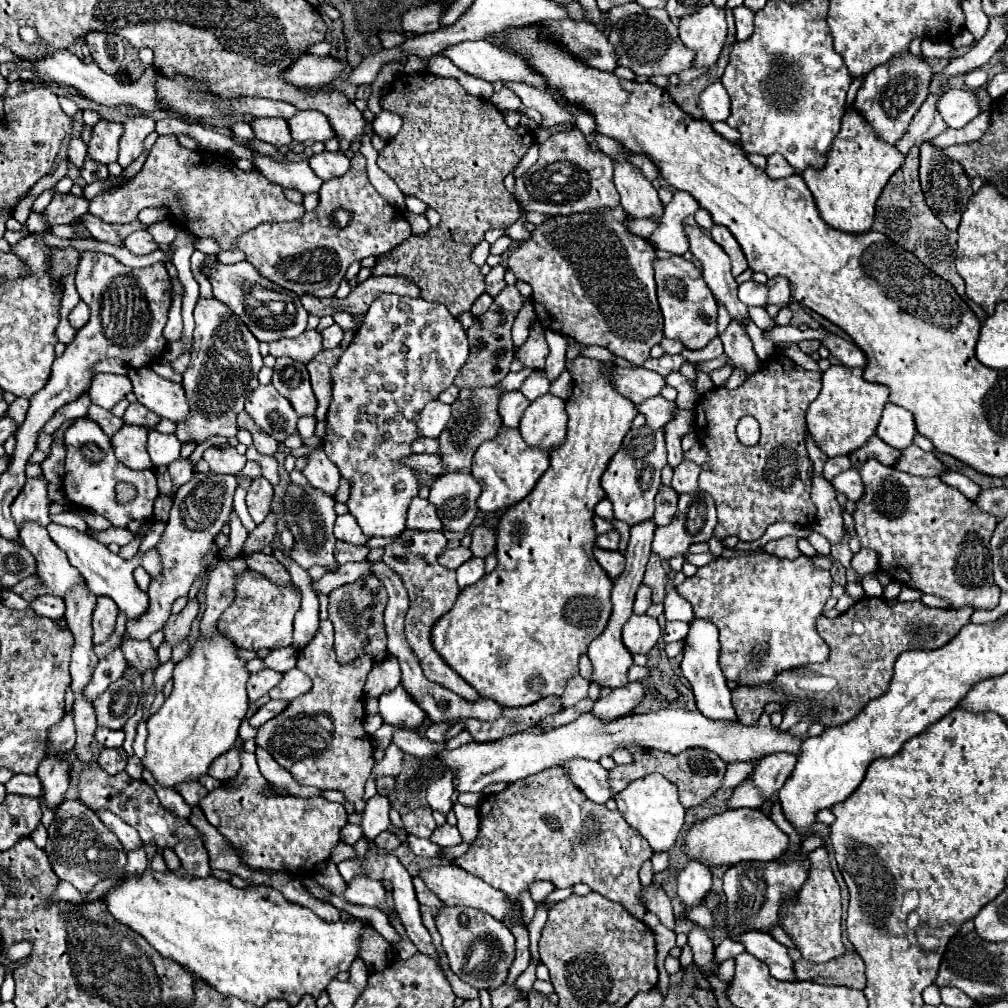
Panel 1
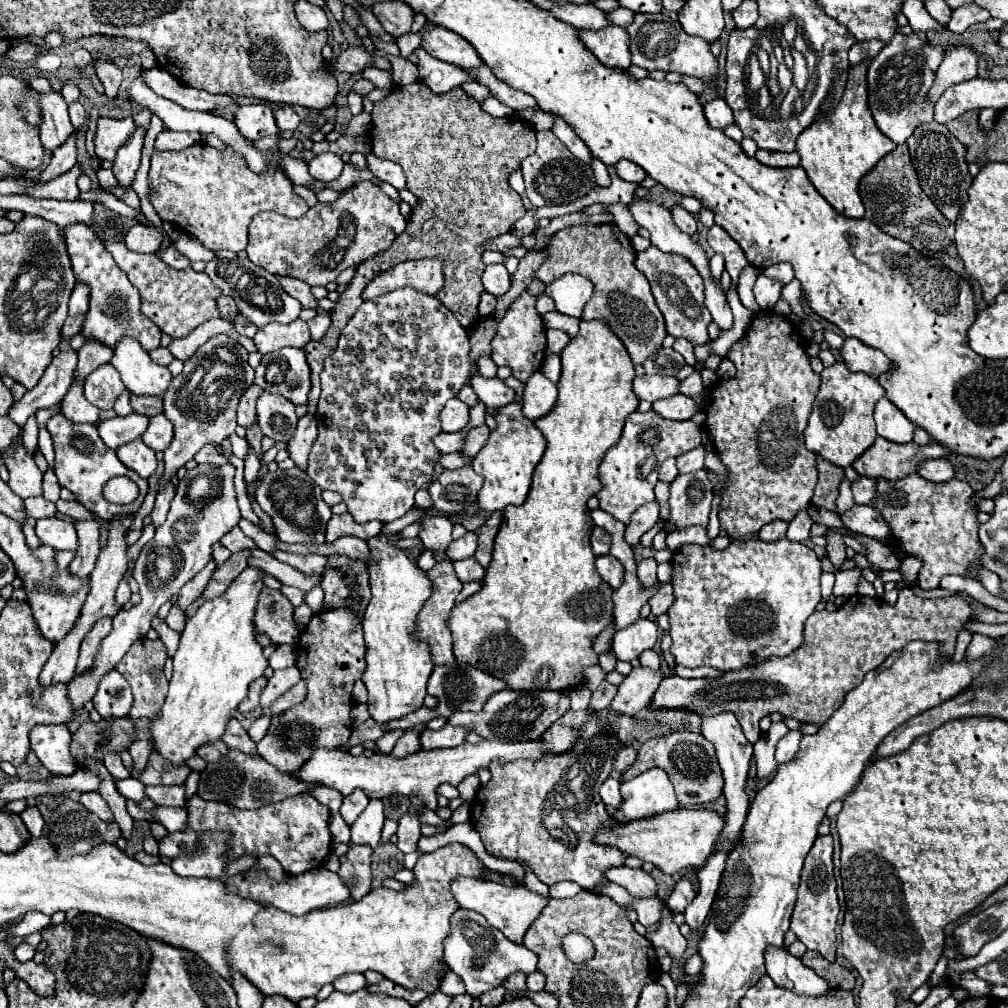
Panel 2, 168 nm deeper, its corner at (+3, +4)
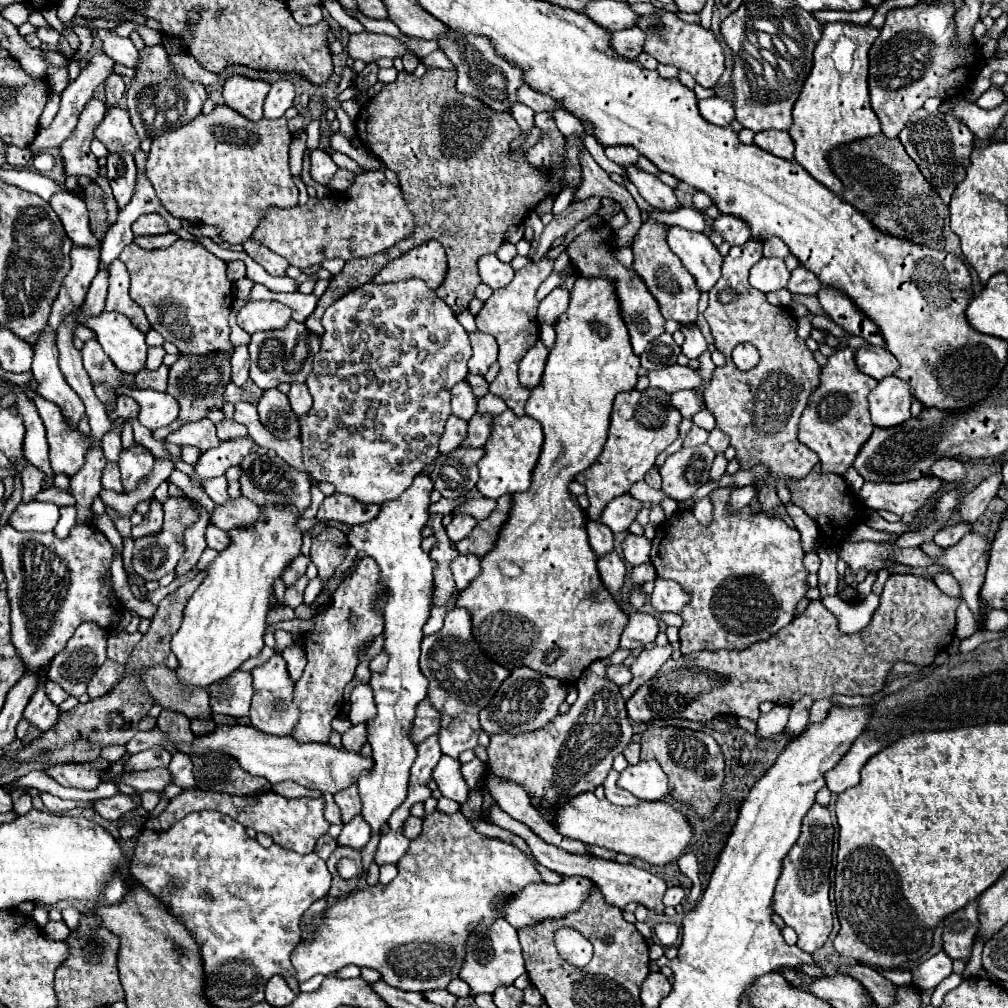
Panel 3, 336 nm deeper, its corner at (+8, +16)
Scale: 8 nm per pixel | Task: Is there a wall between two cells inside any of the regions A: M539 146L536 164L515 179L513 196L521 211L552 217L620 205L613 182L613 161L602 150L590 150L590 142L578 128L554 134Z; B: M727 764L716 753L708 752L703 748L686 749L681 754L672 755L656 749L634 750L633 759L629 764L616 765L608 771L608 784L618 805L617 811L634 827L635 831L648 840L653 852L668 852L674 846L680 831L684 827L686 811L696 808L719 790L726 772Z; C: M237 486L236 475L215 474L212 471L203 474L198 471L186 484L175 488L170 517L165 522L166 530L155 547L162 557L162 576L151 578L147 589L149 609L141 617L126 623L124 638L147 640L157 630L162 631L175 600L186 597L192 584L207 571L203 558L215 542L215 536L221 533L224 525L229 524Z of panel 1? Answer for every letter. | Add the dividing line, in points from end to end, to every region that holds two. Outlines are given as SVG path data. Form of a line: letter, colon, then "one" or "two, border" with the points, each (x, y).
A: one
B: two, border (615, 794), (633, 779), (648, 773), (657, 772), (675, 786), (678, 801), (686, 810)
C: one

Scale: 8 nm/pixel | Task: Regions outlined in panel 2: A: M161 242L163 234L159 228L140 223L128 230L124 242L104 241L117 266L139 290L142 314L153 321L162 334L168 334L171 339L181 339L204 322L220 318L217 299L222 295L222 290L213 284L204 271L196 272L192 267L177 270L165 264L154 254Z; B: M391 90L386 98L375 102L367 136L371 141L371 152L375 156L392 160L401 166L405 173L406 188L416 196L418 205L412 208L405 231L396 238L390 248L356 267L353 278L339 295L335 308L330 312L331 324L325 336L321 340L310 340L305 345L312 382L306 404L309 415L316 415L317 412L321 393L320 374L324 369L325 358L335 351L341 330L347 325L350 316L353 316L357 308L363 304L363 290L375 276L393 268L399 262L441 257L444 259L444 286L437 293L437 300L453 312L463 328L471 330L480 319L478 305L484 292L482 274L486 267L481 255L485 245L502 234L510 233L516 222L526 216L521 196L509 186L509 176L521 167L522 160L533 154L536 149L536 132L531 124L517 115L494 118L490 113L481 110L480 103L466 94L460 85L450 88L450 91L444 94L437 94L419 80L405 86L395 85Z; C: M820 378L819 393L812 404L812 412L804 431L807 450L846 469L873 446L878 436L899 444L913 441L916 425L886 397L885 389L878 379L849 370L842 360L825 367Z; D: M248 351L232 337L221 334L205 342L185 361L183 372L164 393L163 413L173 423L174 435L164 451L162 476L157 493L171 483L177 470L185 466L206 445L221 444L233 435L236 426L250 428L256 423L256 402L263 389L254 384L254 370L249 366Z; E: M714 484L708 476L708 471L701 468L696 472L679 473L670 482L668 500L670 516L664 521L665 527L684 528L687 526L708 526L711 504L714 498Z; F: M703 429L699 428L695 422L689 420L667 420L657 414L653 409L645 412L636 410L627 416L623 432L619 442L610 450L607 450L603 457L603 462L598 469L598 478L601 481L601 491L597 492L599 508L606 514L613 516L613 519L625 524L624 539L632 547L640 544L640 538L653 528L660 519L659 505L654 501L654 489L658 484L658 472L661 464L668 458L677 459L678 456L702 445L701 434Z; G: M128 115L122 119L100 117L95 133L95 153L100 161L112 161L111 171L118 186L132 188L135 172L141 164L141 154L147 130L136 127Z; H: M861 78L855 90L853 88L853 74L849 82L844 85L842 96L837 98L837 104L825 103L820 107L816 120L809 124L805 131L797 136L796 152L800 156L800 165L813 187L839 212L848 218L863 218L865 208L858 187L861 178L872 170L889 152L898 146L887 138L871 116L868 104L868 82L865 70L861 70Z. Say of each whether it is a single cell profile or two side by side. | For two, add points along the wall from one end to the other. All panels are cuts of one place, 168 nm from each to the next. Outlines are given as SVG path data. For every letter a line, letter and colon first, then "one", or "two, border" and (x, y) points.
A: two, border (124, 242), (132, 251), (153, 253)
B: one
C: two, border (885, 396), (873, 408), (875, 430), (878, 435)
D: two, border (253, 384), (244, 391), (238, 400), (235, 410), (235, 418), (238, 423)
E: one
F: two, border (653, 501), (643, 503), (630, 516), (625, 525)
G: two, border (136, 127), (128, 141), (116, 152), (114, 161)
H: one

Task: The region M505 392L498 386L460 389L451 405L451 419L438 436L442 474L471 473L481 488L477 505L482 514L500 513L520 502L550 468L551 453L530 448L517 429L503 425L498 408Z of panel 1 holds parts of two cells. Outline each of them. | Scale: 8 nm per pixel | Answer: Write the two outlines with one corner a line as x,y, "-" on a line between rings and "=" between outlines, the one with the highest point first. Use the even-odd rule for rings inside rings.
498,386
480,387
474,390
460,389
459,396
451,405
451,419
438,436
438,458
442,463
443,475
450,472
471,473
474,453
480,444
492,440
502,428
503,423
498,408
501,396
504,396
505,392
506,390
=
502,425
496,437
480,444
472,460
471,475
481,488
477,499
481,513
500,513
520,502
550,468
550,456
551,453
530,448
517,429

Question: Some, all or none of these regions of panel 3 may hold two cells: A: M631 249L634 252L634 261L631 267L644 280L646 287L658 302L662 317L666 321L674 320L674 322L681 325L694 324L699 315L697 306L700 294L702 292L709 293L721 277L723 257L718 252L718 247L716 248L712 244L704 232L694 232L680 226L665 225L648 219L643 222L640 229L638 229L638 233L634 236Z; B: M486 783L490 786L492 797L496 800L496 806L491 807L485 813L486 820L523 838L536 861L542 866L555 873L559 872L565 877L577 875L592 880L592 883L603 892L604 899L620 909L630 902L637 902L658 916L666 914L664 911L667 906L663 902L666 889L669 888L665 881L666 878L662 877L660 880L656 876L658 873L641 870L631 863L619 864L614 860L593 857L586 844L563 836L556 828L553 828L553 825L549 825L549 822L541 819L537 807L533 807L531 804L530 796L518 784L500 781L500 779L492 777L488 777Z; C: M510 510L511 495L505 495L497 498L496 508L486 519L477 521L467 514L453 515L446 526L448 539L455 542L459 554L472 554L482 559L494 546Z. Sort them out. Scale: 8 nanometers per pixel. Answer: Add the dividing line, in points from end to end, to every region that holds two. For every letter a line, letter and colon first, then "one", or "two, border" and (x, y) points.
A: two, border (667, 225), (667, 246), (683, 263), (701, 292)
B: two, border (496, 806), (525, 823), (541, 839), (548, 843), (571, 853), (591, 855)
C: two, border (478, 521), (467, 536), (455, 542)

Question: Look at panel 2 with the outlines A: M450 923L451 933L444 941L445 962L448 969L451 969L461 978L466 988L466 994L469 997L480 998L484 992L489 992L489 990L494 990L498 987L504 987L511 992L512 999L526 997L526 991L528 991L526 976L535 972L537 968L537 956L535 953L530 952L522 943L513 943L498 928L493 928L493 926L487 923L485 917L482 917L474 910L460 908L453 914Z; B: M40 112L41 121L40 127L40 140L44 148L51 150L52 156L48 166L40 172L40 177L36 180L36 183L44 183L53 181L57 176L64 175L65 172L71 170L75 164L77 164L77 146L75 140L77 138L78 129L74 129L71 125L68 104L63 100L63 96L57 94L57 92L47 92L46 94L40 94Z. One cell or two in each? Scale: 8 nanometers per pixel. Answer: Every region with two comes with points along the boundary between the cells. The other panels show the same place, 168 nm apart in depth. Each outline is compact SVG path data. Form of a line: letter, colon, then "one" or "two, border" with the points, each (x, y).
A: two, border (526, 975), (522, 972), (510, 974), (502, 982), (502, 986)
B: two, border (74, 129), (59, 145), (51, 150)

